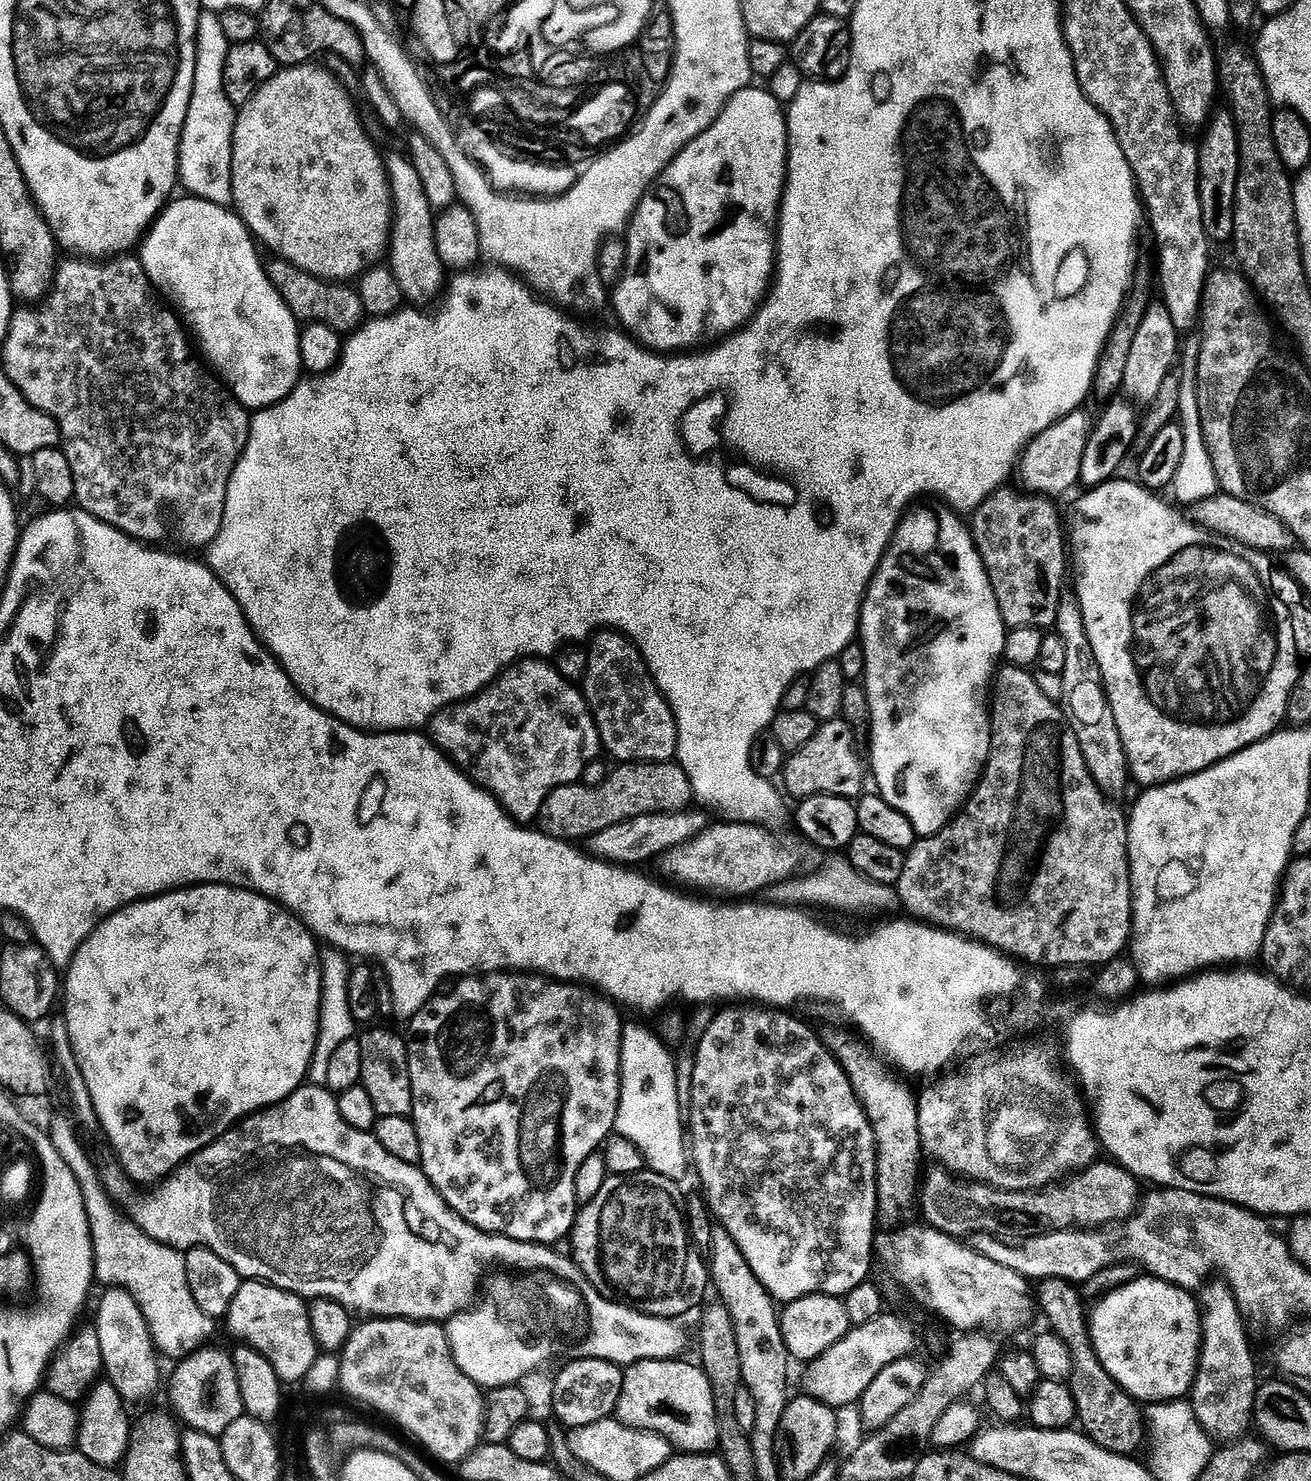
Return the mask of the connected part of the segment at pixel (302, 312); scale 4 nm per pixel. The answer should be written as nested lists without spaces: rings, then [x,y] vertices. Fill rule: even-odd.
[[[279,258],[273,261],[273,264],[269,263],[266,268],[268,279],[280,292],[280,297],[284,299],[297,322],[330,326],[330,330],[341,334],[351,334],[365,323],[362,298],[355,287],[344,282],[320,280],[317,276],[306,274],[298,266]]]

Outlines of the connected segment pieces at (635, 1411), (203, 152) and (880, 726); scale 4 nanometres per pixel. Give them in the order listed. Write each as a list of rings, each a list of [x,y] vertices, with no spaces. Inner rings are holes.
[[[680,1358],[639,1360],[624,1373],[622,1394],[618,1398],[615,1419],[627,1428],[638,1428],[662,1436],[673,1449],[684,1454],[708,1454],[716,1448],[718,1424],[714,1410],[714,1392],[704,1369]]]
[[[220,48],[196,50],[196,73],[192,79],[192,97],[180,135],[180,171],[178,180],[197,199],[220,207],[232,204],[232,131],[237,109],[225,98],[224,65],[220,63]]]
[[[964,523],[962,526],[962,552],[960,552],[960,544],[956,542],[954,548],[954,538],[958,540],[958,530],[956,528],[948,528],[950,532],[944,534],[946,540],[946,548],[948,552],[956,554],[954,562],[960,562],[960,554],[962,554],[962,564],[948,564],[948,574],[942,576],[942,570],[938,572],[940,576],[936,576],[930,584],[914,584],[914,590],[900,590],[906,592],[906,602],[890,602],[892,596],[902,596],[896,590],[889,587],[889,583],[883,583],[878,586],[878,594],[876,590],[872,592],[872,600],[870,604],[878,604],[878,606],[890,606],[890,620],[882,622],[868,622],[872,618],[872,610],[868,608],[865,613],[864,628],[865,631],[858,638],[858,644],[864,651],[864,696],[868,699],[868,720],[872,723],[872,764],[870,760],[870,772],[876,775],[876,784],[879,795],[883,796],[886,802],[890,802],[890,806],[894,806],[902,814],[906,814],[906,818],[910,818],[910,822],[914,826],[917,837],[927,838],[935,836],[945,828],[948,823],[963,809],[971,791],[978,783],[978,777],[984,771],[984,765],[988,762],[988,755],[992,749],[992,726],[990,723],[990,712],[986,707],[986,696],[984,700],[984,691],[989,691],[990,685],[994,680],[994,673],[997,671],[998,663],[1004,650],[1004,637],[1006,635],[1006,625],[1002,614],[998,610],[998,602],[994,598],[994,590],[990,586],[990,578],[984,569],[982,558],[976,549],[976,543],[972,541],[972,533],[969,525]]]

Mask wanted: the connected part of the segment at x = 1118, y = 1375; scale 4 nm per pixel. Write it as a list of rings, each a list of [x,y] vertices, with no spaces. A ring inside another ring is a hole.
[[[1137,1278],[1130,1281],[1129,1284],[1125,1284],[1123,1288],[1115,1288],[1113,1292],[1109,1292],[1093,1308],[1096,1309],[1090,1312],[1090,1331],[1092,1334],[1092,1344],[1096,1347],[1098,1358],[1102,1362],[1102,1366],[1119,1382],[1121,1388],[1133,1400],[1137,1402],[1143,1402],[1145,1400],[1145,1405],[1153,1406],[1179,1400],[1187,1397],[1191,1393],[1192,1384],[1196,1380],[1196,1369],[1200,1367],[1200,1341],[1202,1339],[1202,1333],[1200,1330],[1200,1306],[1197,1297],[1189,1289],[1179,1288],[1177,1284],[1168,1284],[1165,1280]]]

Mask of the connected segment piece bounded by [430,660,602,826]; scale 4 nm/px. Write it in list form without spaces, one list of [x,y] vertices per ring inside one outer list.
[[[548,660],[543,664],[521,664],[519,668],[512,668],[512,672],[508,672],[508,676],[504,676],[504,684],[496,684],[496,688],[492,688],[492,692],[487,692],[487,694],[479,692],[476,696],[469,697],[468,700],[460,701],[459,704],[449,704],[447,708],[440,709],[430,721],[430,729],[431,728],[430,739],[432,743],[435,744],[472,783],[478,785],[479,788],[484,789],[488,795],[492,796],[497,804],[499,804],[513,820],[524,826],[531,825],[533,821],[539,817],[540,806],[553,788],[560,788],[564,784],[577,783],[584,767],[586,767],[590,761],[597,759],[602,752],[600,731],[596,728],[596,723],[592,717],[592,712],[588,709],[588,702],[584,698],[583,691],[581,691],[571,679],[568,679],[560,673],[559,669],[549,663]]]

